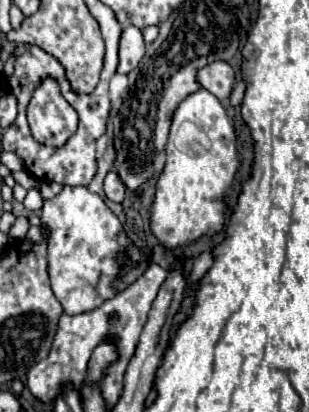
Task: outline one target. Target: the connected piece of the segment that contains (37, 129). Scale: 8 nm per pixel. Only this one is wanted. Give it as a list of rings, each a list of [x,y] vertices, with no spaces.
[[[52,77],[38,83],[26,115],[32,137],[48,147],[62,147],[78,129],[78,113],[62,97],[58,81]]]

